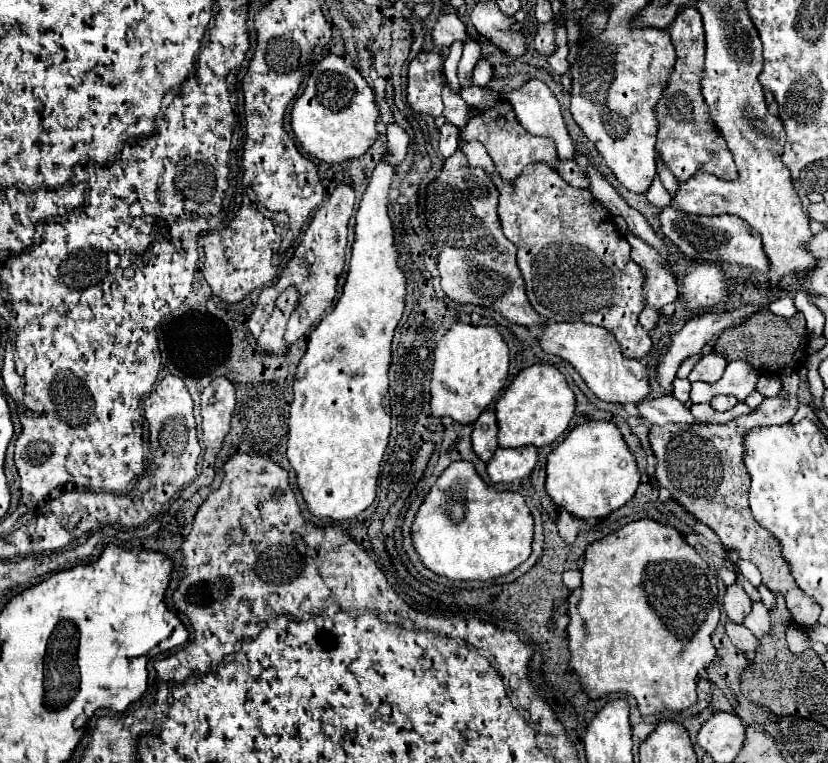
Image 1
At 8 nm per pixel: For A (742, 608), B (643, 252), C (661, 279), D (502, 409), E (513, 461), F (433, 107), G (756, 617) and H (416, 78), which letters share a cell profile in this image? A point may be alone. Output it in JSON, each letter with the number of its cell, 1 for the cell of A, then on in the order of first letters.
{"A":1,"B":2,"C":2,"D":3,"E":4,"F":5,"G":6,"H":5}

